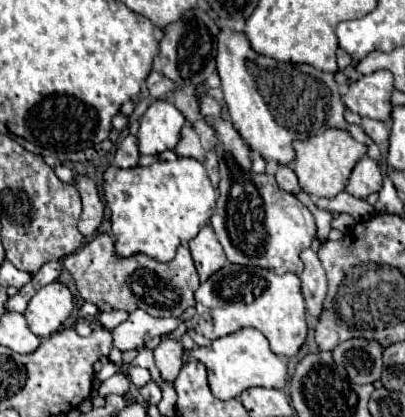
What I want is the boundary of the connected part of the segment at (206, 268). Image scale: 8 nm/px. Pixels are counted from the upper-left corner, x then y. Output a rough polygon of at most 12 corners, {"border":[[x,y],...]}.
{"border":[[214,230],[188,242],[200,282],[226,264]]}

